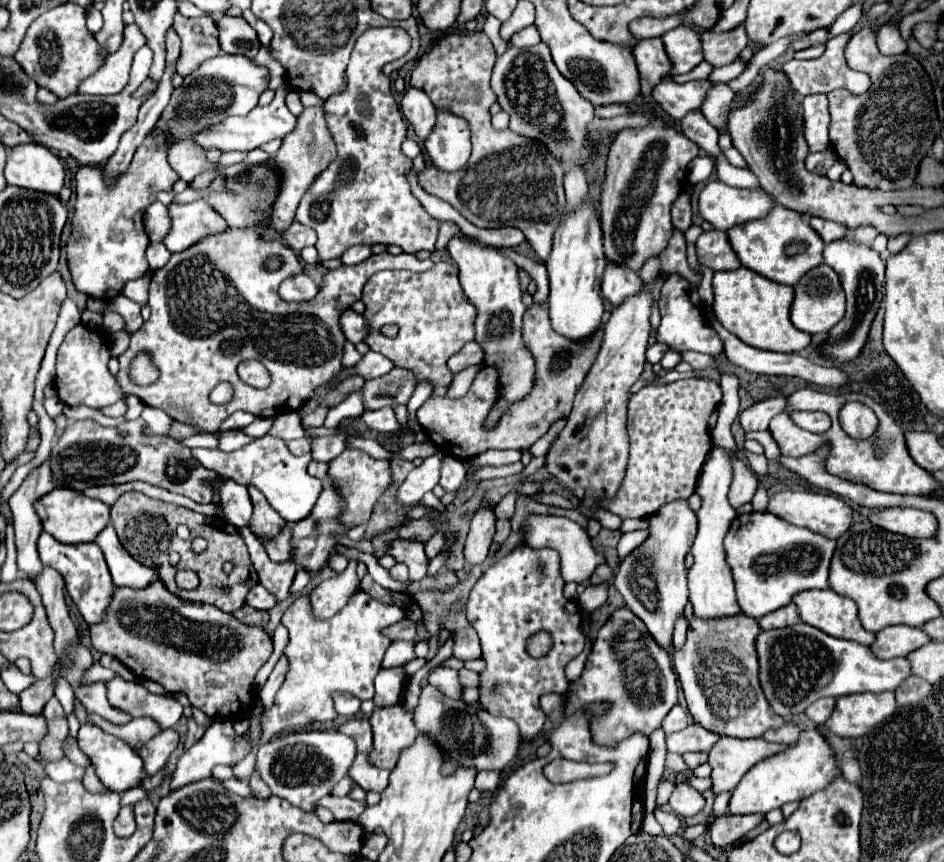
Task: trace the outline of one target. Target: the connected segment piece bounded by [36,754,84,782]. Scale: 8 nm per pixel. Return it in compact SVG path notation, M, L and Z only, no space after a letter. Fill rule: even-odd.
M38 754L36 760L44 764L48 776L50 776L54 782L70 782L70 780L82 780L82 778L84 778L84 768L74 766L74 764L72 764L70 760L66 760L66 758L56 760L56 762L44 762L42 756Z

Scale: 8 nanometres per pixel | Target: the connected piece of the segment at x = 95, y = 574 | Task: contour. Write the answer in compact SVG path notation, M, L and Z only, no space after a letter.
M42 532L38 538L38 554L40 554L40 560L44 566L50 566L62 574L62 578L66 582L66 590L68 590L70 598L74 600L74 604L78 606L84 620L88 624L102 622L104 612L106 612L110 598L114 594L114 582L112 582L112 576L110 576L108 566L104 562L102 550L98 546L94 546L94 542L62 544L54 536L50 536L48 532Z

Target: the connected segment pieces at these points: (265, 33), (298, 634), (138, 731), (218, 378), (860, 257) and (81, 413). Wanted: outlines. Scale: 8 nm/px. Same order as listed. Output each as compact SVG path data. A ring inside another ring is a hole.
M246 10L242 16L244 16L244 18L246 18L246 22L256 30L258 40L260 40L260 46L268 46L268 44L270 44L270 40L272 40L272 30L270 30L270 26L268 26L268 24L264 24L262 20L258 20L250 10Z
M360 590L334 618L316 620L310 612L308 594L298 596L282 616L282 624L290 632L290 644L284 650L290 660L290 672L268 712L262 702L257 704L257 697L253 698L251 713L259 714L262 724L260 746L284 730L310 722L334 720L338 714L334 712L330 696L332 690L348 690L360 700L370 700L374 696L374 678L378 674L382 656L390 646L390 640L380 632L402 618L406 618L406 610L384 606Z
M88 712L88 722L100 726L106 733L110 733L118 738L122 738L128 746L132 746L134 752L140 752L140 748L154 738L156 734L162 732L160 724L156 724L152 718L134 718L132 722L124 726L114 725L99 715Z
M230 228L226 234L212 234L210 238L204 238L202 242L196 242L190 246L190 250L184 250L182 254L172 254L168 264L152 274L150 282L150 302L148 306L152 308L150 318L142 324L140 330L136 330L130 338L130 348L118 358L120 362L120 372L118 372L118 384L122 386L124 394L134 394L138 396L146 406L160 408L164 410L170 418L190 424L202 432L218 432L220 422L226 420L232 412L244 410L260 418L274 418L284 412L298 410L314 392L324 382L330 382L340 370L342 370L342 344L344 344L344 334L338 326L338 316L352 306L352 302L360 300L362 286L366 280L376 274L378 270L386 268L404 268L410 272L424 272L432 268L432 260L420 260L416 254L398 254L392 256L388 252L382 254L372 254L368 260L364 260L358 266L344 266L342 270L328 270L324 276L324 284L320 292L316 294L314 300L296 304L296 302L284 302L278 296L278 286L285 277L295 275L297 269L296 254L291 248L284 246L268 246L268 240L262 236L254 234L254 230L238 230ZM270 254L278 254L284 260L284 266L274 272L274 274L264 274L262 260ZM214 268L222 272L222 276L232 284L232 286L214 286ZM140 352L150 352L152 354L152 364L158 368L160 376L154 384L150 386L134 386L132 380L128 378L128 368ZM242 360L258 360L262 362L270 376L272 382L268 388L258 390L248 384L244 384L238 378L238 364ZM220 382L230 382L234 386L234 398L226 404L214 404L210 402L210 392L214 390L216 384Z
M848 238L828 244L824 248L824 262L832 266L832 270L840 276L840 284L846 292L846 314L834 328L830 328L826 340L818 346L818 354L836 366L842 366L858 360L862 354L862 346L866 346L872 320L882 304L884 262L874 250L870 250L870 246L854 246Z
M64 406L64 416L72 422L76 420L86 420L86 418L92 418L96 420L98 424L102 426L120 426L126 422L126 418L108 418L104 416L100 410L94 410L94 408L86 408L86 406Z

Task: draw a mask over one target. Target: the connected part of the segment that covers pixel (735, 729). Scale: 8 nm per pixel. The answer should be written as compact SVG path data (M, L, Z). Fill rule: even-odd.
M744 614L722 618L722 620L698 620L692 618L688 628L688 640L682 650L674 652L674 670L684 688L684 696L688 702L688 710L692 718L710 732L718 736L734 736L734 738L760 738L770 728L784 726L784 720L770 708L764 698L764 692L758 684L758 658L754 650L754 640L760 634L760 626L754 618Z

